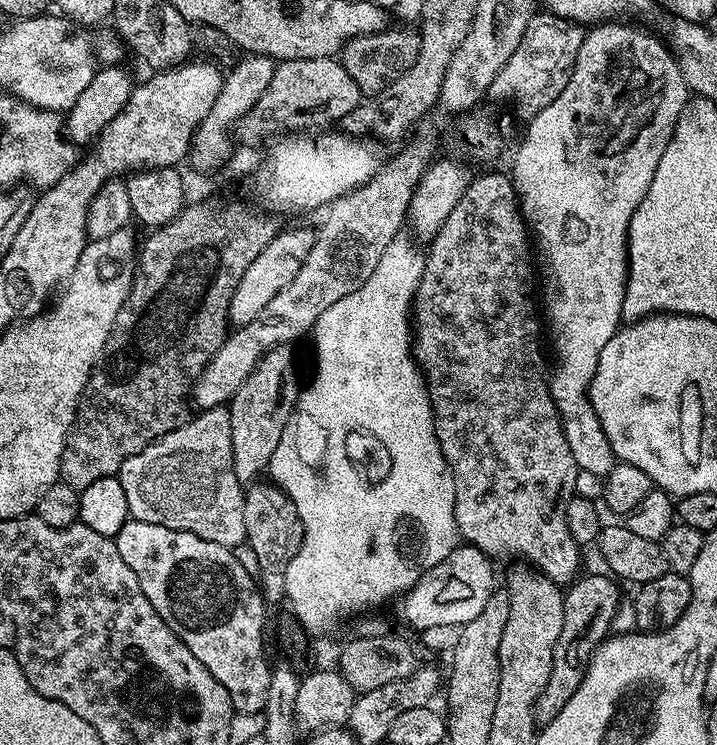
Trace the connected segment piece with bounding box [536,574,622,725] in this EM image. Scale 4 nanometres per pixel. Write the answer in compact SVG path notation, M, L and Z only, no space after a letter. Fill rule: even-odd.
M589 574L581 575L567 585L564 592L562 634L558 634L550 682L546 682L546 690L536 703L536 719L541 725L552 721L560 713L562 706L566 706L566 702L570 702L570 698L574 696L574 690L578 690L584 677L582 662L587 661L594 649L602 641L607 640L613 631L611 620L615 618L622 601L619 587L621 588L621 585L611 575Z

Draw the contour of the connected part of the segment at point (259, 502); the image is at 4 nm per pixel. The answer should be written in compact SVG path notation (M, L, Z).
M256 482L245 491L243 518L246 522L244 539L258 557L258 587L269 605L285 599L286 566L290 566L290 558L298 554L304 537L304 527L296 509L296 503L284 493L283 488L271 482Z

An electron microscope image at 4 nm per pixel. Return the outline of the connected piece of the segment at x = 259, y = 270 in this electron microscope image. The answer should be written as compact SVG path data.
M288 228L277 231L275 238L266 242L266 250L246 266L246 274L242 274L242 282L238 282L238 290L234 290L234 298L228 311L229 321L239 326L246 322L254 322L262 310L266 310L268 303L282 291L290 286L290 281L298 270L302 270L302 262L306 262L306 254L310 254L310 246L316 241L315 231L308 228Z

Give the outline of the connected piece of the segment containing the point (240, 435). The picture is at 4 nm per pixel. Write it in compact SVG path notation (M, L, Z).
M285 346L267 352L250 378L246 378L242 390L238 390L227 405L232 431L232 469L238 482L245 486L251 485L259 477L256 476L259 472L268 472L268 463L274 450L278 450L282 430L286 430L286 422L300 400L302 380L300 384L292 351L291 347Z

